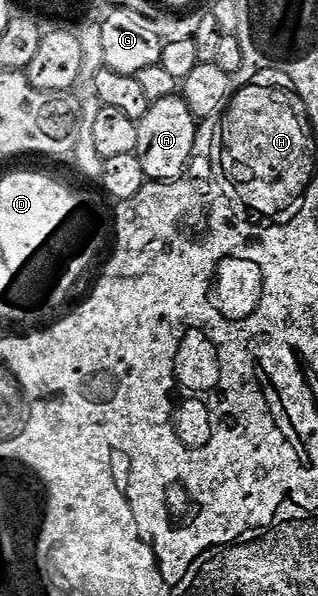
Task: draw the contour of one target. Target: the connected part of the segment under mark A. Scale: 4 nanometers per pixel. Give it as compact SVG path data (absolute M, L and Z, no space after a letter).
M181 96L152 102L149 112L145 112L145 116L139 121L137 136L137 155L147 180L173 182L188 173L187 161L195 150L195 126L197 120L189 104Z

